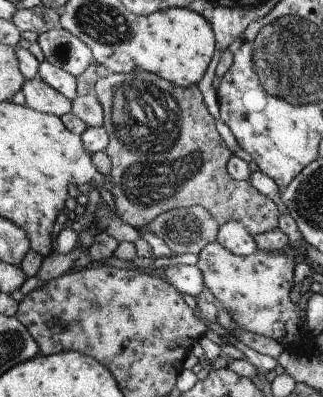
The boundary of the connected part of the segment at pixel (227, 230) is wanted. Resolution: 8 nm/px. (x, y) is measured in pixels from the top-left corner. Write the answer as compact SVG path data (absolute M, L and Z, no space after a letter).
M228 221L219 225L216 242L228 252L238 256L248 256L258 250L254 238L238 221Z

